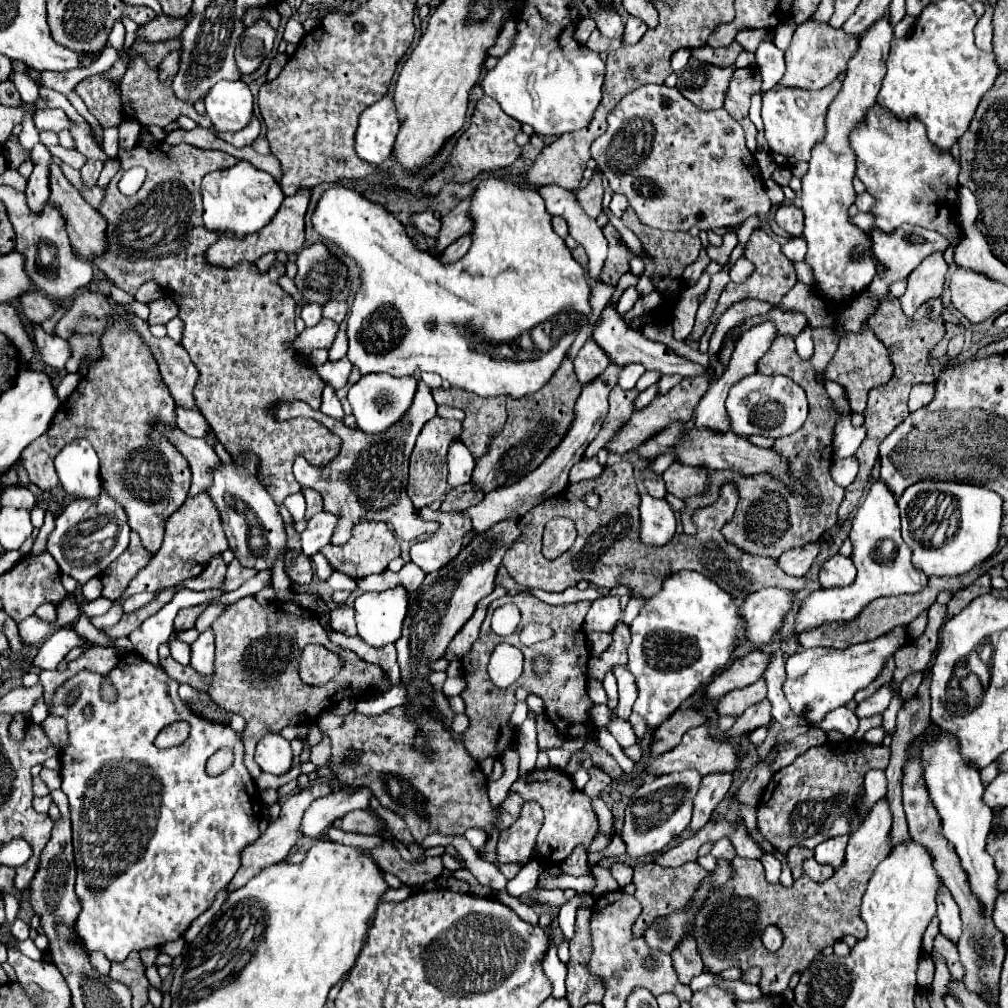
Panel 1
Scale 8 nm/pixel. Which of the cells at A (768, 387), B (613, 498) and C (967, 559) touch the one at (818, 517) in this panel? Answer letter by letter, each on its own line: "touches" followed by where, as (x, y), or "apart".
A: touches (803, 391)
B: touches (726, 521)
C: apart

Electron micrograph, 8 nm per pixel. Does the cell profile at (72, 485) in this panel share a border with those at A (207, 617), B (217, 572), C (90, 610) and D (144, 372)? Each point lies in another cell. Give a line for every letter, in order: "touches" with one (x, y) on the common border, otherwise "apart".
A: apart
B: apart
C: apart
D: touches (93, 449)

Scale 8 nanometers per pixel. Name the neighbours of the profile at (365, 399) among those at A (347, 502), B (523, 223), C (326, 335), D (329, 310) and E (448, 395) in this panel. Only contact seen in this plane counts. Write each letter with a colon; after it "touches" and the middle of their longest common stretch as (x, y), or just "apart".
A: touches (397, 420)
B: touches (389, 374)
C: apart
D: apart
E: apart

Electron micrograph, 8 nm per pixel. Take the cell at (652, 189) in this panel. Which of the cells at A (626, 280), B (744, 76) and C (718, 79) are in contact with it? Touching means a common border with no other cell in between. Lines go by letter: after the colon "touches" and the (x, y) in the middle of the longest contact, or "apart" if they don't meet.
A: apart
B: touches (741, 127)
C: touches (694, 103)

